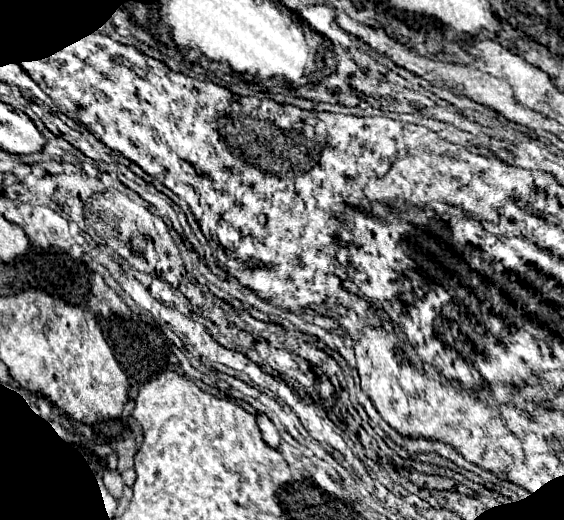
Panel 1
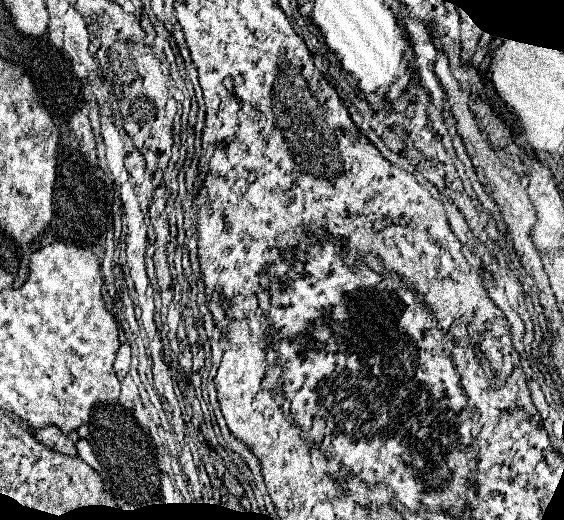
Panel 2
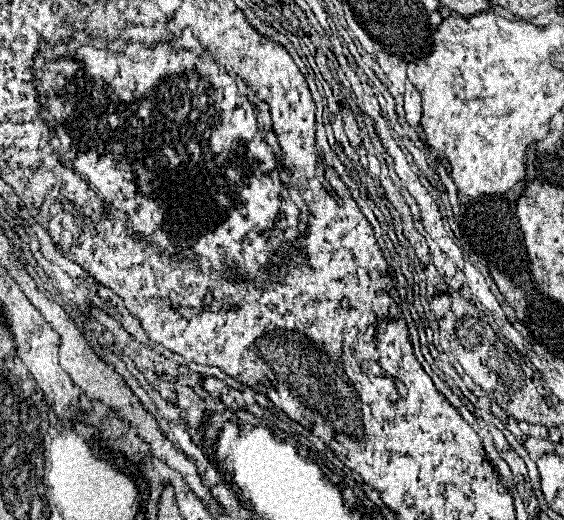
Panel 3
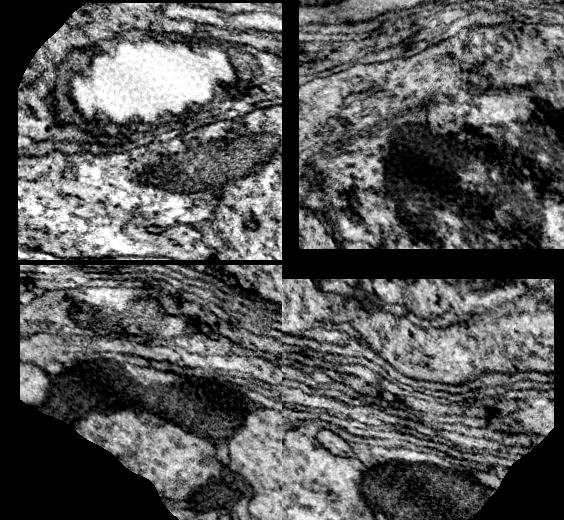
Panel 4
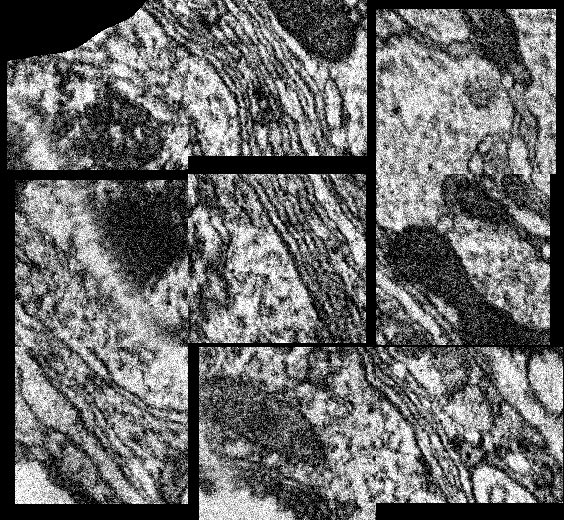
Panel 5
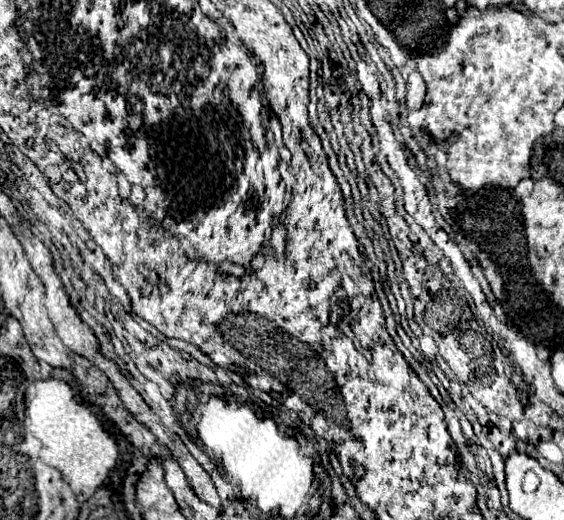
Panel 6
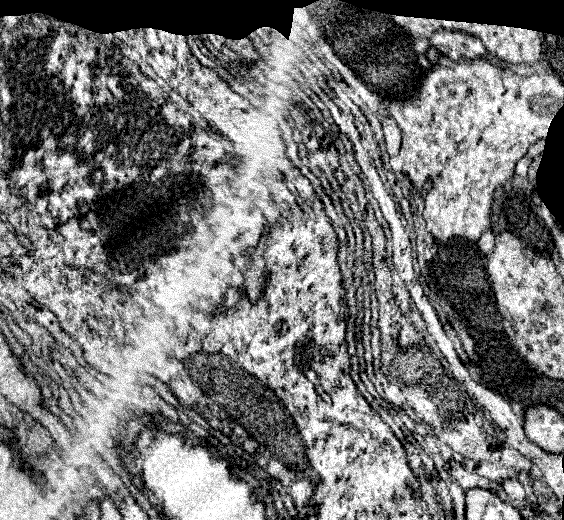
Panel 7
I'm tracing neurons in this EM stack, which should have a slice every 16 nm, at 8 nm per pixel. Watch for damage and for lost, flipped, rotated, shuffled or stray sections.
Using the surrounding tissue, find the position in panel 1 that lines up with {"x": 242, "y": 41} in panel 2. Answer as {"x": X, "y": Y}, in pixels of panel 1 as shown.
{"x": 168, "y": 124}

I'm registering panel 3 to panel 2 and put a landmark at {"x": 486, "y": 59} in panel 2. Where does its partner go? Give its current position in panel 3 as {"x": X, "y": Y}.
{"x": 145, "y": 498}

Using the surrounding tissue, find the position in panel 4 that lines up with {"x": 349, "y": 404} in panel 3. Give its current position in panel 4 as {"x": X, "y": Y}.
{"x": 177, "y": 180}

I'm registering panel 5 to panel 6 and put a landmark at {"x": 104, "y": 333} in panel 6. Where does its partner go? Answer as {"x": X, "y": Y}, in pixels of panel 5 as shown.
{"x": 83, "y": 405}

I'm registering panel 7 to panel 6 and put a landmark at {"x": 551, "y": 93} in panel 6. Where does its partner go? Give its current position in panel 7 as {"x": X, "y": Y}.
{"x": 516, "y": 143}

